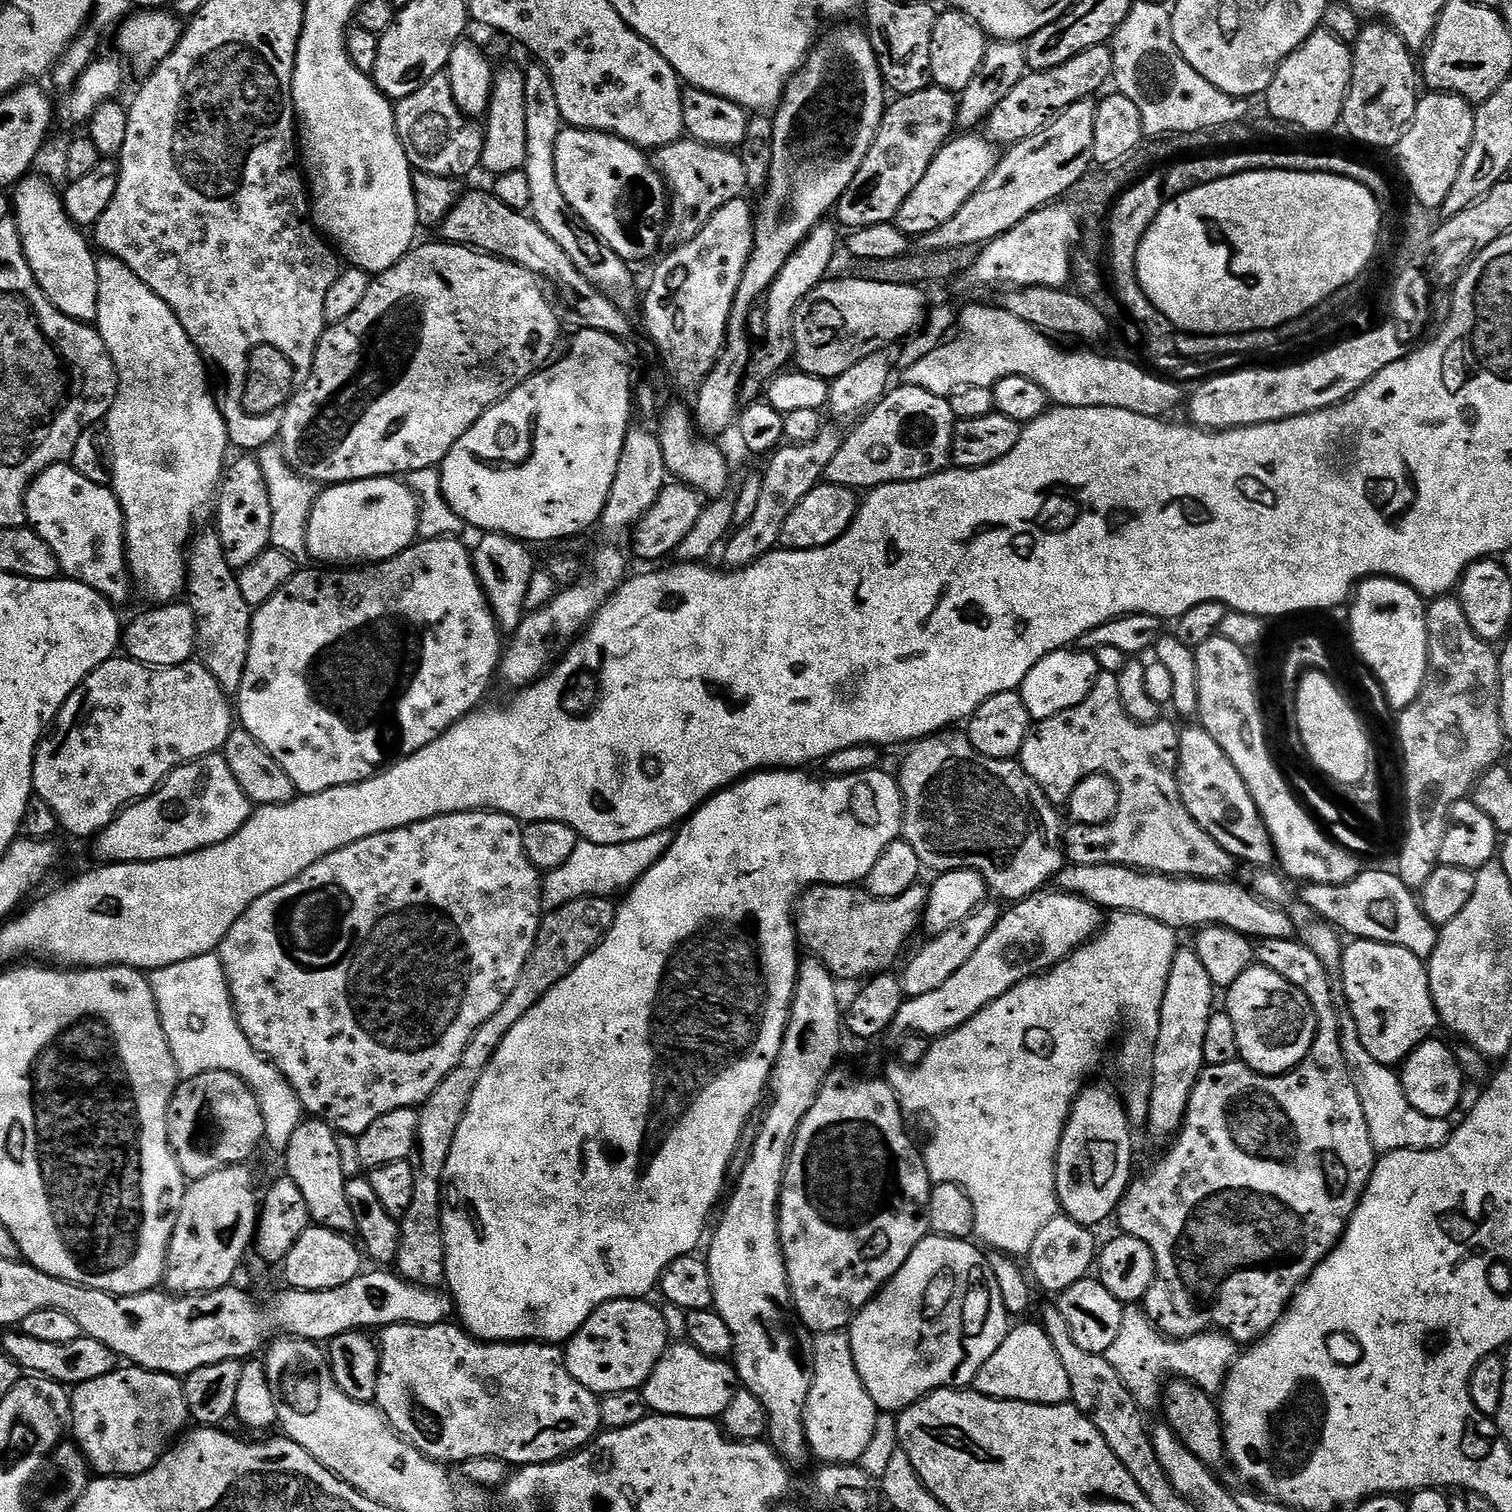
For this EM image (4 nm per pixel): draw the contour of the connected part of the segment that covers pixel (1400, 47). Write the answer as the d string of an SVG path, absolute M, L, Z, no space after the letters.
M1368 22L1361 27L1352 50L1352 81L1346 94L1342 128L1345 128L1360 144L1369 144L1372 148L1392 148L1399 145L1404 131L1412 125L1414 110L1418 99L1418 64L1412 61L1413 49L1402 42L1399 34L1383 22Z

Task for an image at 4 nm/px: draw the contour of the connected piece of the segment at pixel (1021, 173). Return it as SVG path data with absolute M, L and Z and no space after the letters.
M1089 98L1070 106L1065 112L1047 124L1038 134L1011 145L1008 152L999 157L994 174L982 182L980 189L946 222L930 234L922 237L924 252L946 251L954 248L972 248L989 244L1006 234L1018 222L1040 208L1067 197L1076 183L1088 175L1094 161L1094 118L1097 101Z

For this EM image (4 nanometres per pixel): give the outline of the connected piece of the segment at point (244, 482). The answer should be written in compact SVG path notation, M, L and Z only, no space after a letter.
M252 454L237 456L240 457L236 461L233 459L225 467L220 478L218 497L214 502L214 509L216 508L214 531L220 537L228 565L234 570L245 568L250 562L254 562L254 558L261 556L272 543L270 494L260 469L259 459Z

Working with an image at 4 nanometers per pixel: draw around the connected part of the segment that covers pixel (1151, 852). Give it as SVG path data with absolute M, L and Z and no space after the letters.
M1101 672L1096 678L1096 685L1090 690L1088 697L1083 700L1078 706L1074 706L1070 710L1066 710L1062 714L1058 714L1049 720L1041 720L1029 731L1026 742L1022 746L1018 757L1018 763L1027 776L1032 777L1041 788L1056 792L1064 792L1071 794L1078 785L1089 779L1096 778L1105 772L1111 783L1118 789L1118 807L1115 816L1106 824L1082 824L1072 826L1068 832L1068 846L1066 845L1066 856L1073 864L1124 864L1127 868L1139 868L1146 872L1159 872L1162 876L1191 876L1193 878L1203 878L1205 880L1222 880L1231 877L1231 872L1238 867L1237 861L1228 852L1227 847L1221 841L1213 838L1203 826L1196 821L1186 810L1186 806L1180 797L1180 777L1178 775L1178 765L1180 763L1180 732L1175 728L1167 718L1155 720L1152 724L1139 724L1136 720L1131 720L1126 714L1126 710L1120 701L1118 694L1118 675L1114 672Z

